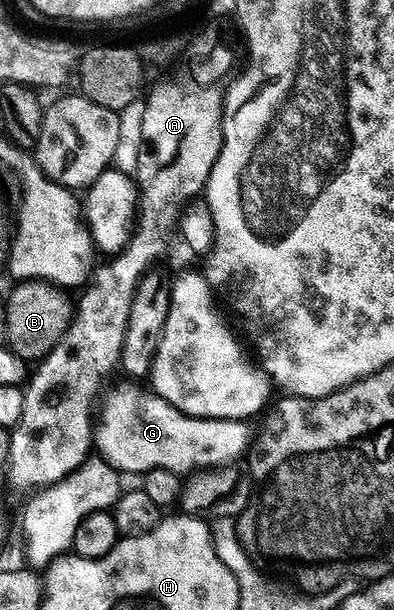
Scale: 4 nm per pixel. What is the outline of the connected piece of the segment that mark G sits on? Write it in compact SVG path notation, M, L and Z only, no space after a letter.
M123 381L105 396L104 403L100 408L98 406L98 413L94 418L95 453L109 462L117 472L140 476L154 468L166 468L170 472L184 476L197 469L235 463L236 457L240 453L241 457L249 447L250 430L248 434L247 421L234 418L195 418L174 408L151 389L145 388L144 391L140 391L135 381Z

